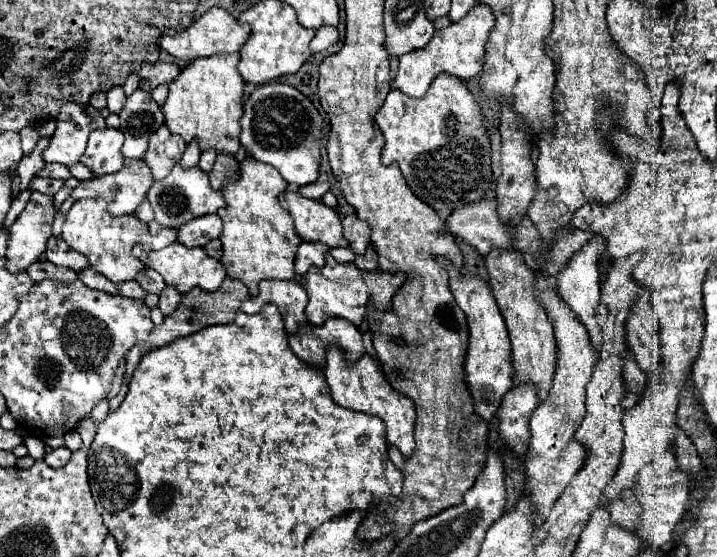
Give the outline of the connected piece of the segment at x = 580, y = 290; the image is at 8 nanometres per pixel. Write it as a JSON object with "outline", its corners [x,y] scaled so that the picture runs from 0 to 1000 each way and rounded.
{"outline":[[[830,422],[827,433],[821,433],[821,440],[816,440],[808,454],[802,454],[799,465],[794,465],[794,476],[777,494],[777,522],[780,522],[780,530],[785,530],[788,544],[808,566],[810,580],[821,594],[821,605],[824,605],[830,627],[838,627],[838,616],[841,616],[838,587],[835,587],[835,580],[830,573],[830,558],[835,551],[835,479],[833,479],[833,469],[841,458],[844,458],[844,429]]]}

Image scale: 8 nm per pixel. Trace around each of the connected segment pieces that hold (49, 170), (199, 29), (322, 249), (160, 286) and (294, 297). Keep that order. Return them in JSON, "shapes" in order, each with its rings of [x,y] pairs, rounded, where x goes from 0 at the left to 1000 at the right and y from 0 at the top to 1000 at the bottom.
{"shapes":[[[[63,293],[60,303],[52,307],[52,318],[71,318],[71,321],[96,321],[99,311],[85,293]]],[[[297,13],[294,20],[280,27],[264,52],[258,52],[258,56],[252,56],[247,63],[227,63],[222,70],[222,84],[227,92],[233,92],[236,99],[266,113],[266,110],[272,110],[278,102],[294,102],[294,99],[305,99],[305,95],[331,95],[342,81],[347,63],[350,63],[347,45],[336,45],[314,16]]],[[[420,436],[411,465],[411,487],[414,494],[425,494],[431,479],[448,479],[453,476],[453,458],[459,454],[459,443],[453,436]]],[[[208,483],[199,487],[199,494],[197,494],[197,501],[194,501],[194,512],[197,512],[205,526],[218,530],[222,530],[232,513],[225,494],[216,490],[216,487],[208,487]]],[[[367,504],[361,508],[361,530],[344,537],[336,548],[339,562],[358,562],[367,548],[381,544],[389,551],[389,562],[397,576],[397,594],[403,601],[414,601],[417,583],[428,580],[425,519],[409,504]]]]}

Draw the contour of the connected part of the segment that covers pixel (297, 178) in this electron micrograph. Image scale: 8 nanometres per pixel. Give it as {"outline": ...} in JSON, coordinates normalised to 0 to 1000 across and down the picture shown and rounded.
{"outline":[[[372,149],[358,156],[342,181],[333,257],[356,289],[381,296],[403,332],[423,336],[445,314],[448,232],[450,214],[423,167],[397,149]]]}

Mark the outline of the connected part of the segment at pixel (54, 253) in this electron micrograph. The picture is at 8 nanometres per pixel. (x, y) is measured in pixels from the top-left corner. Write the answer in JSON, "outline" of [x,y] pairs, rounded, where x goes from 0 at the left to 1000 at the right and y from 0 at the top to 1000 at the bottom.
{"outline":[[[71,425],[66,433],[66,447],[63,447],[63,465],[77,472],[77,476],[85,476],[85,479],[96,479],[102,487],[110,487],[110,483],[119,483],[124,479],[119,472],[119,461],[107,458],[107,451],[96,451],[93,436],[82,425]]]}

